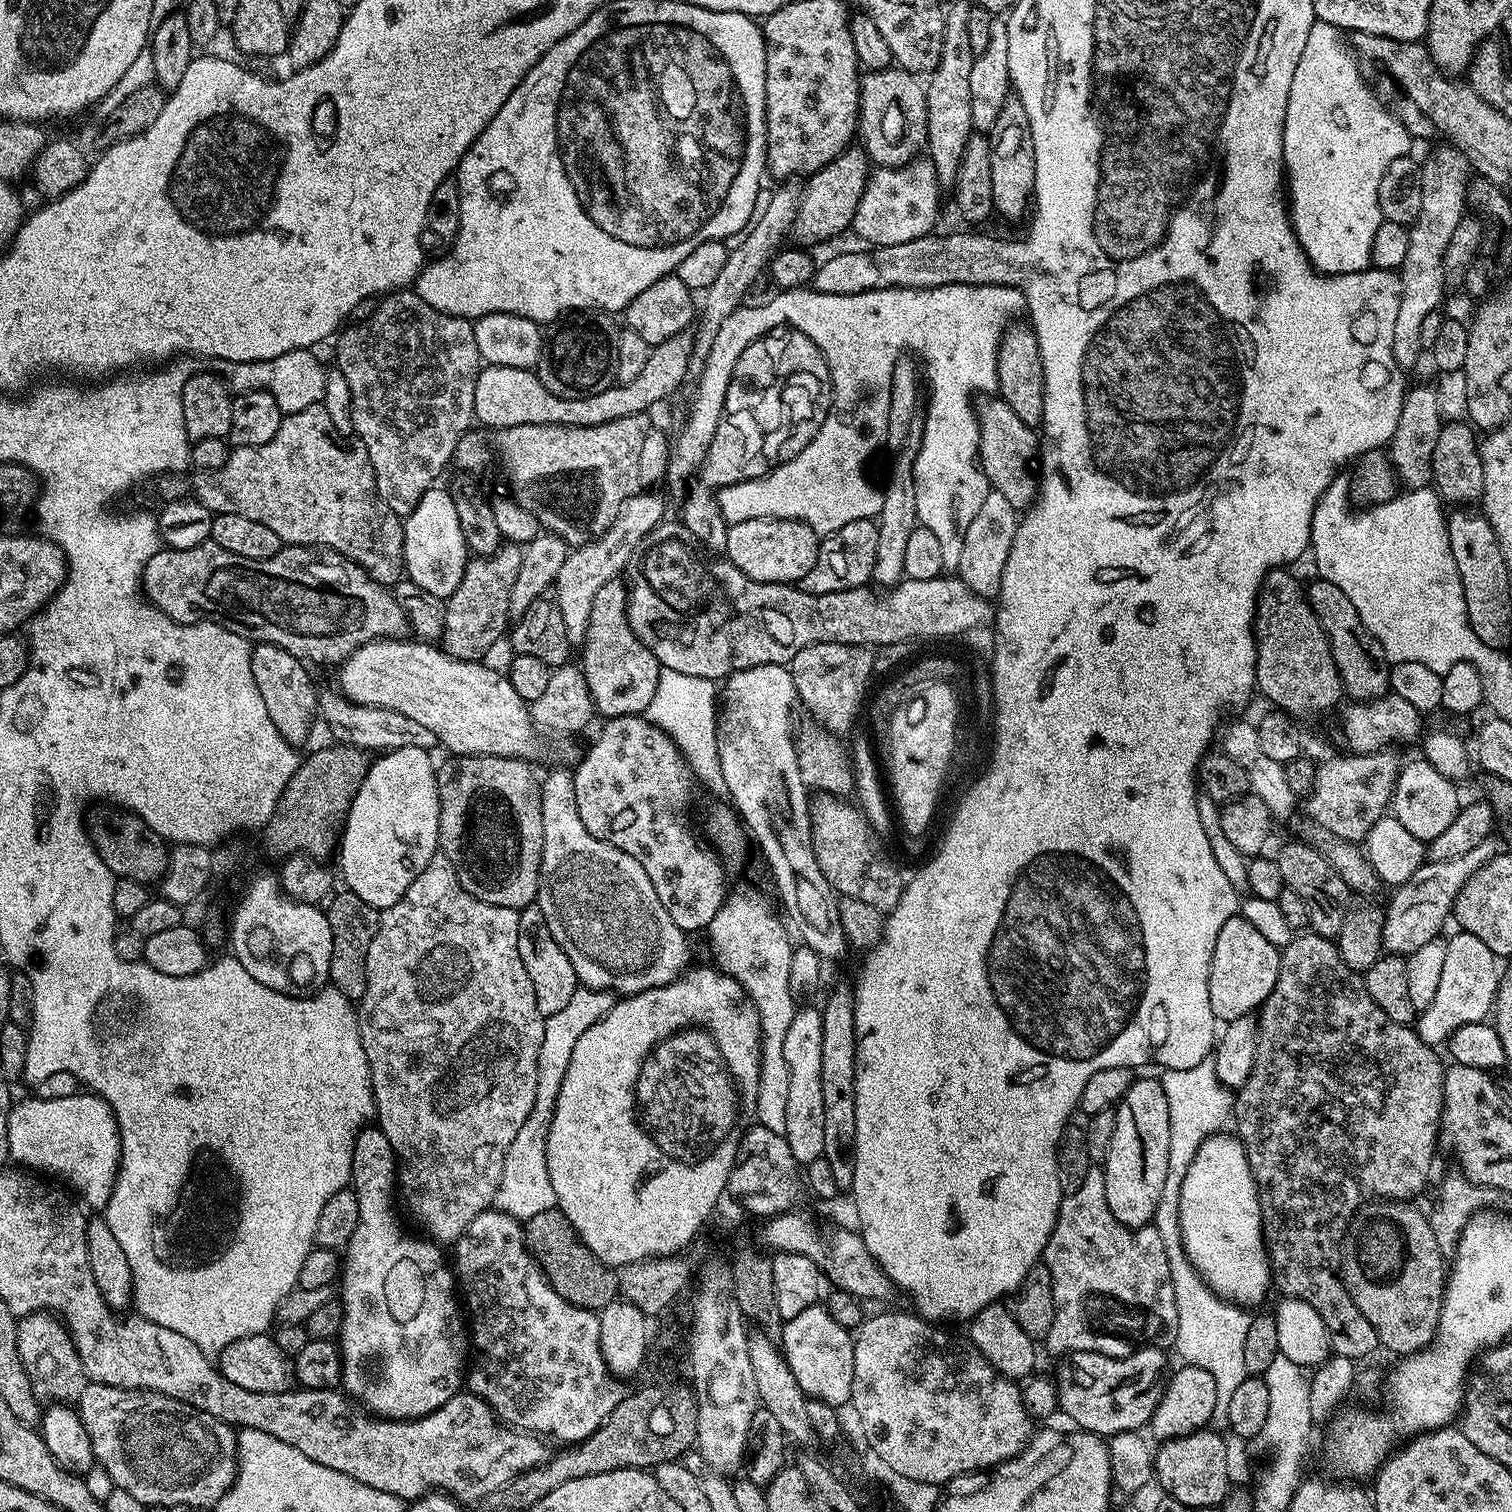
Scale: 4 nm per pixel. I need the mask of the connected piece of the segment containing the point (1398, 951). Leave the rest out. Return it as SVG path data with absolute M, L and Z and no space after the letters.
M1494 836L1488 837L1469 853L1443 862L1425 861L1404 884L1393 891L1395 893L1385 907L1382 932L1383 946L1389 955L1407 956L1441 933L1439 930L1447 916L1449 919L1462 886L1500 851L1496 839Z

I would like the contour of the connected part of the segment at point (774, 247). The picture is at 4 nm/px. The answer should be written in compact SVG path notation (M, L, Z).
M784 182L779 185L780 189L775 189L770 198L770 206L766 206L766 214L762 218L754 221L748 228L748 237L738 250L728 253L723 269L718 273L718 278L710 282L710 286L703 289L704 313L699 313L698 327L695 329L695 340L693 342L693 352L689 356L688 376L699 378L702 370L706 366L706 358L710 358L710 346L714 346L714 334L718 334L722 322L734 314L734 310L741 307L744 295L752 288L752 283L767 269L772 257L781 249L784 235L789 235L792 223L796 217L796 211L800 205L801 185L796 182Z

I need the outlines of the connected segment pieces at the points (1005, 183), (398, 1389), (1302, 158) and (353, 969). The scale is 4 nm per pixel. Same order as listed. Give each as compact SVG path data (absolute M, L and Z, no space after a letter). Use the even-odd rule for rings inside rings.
M1009 95L1008 100L1002 102L1002 110L998 110L998 122L994 122L987 138L990 146L990 182L994 193L995 215L1009 216L1016 220L1024 211L1029 211L1036 191L1034 142L1030 138L1026 106L1019 96Z
M365 1126L354 1142L351 1183L358 1198L360 1217L342 1256L338 1299L344 1306L344 1321L340 1327L338 1347L342 1388L351 1399L377 1417L414 1420L438 1410L461 1391L466 1380L470 1332L458 1303L458 1285L449 1257L448 1260L444 1257L445 1249L431 1239L415 1240L407 1236L392 1213L392 1192L394 1196L397 1176L398 1161L392 1152L390 1138L386 1138L378 1126Z
M1317 20L1313 24L1310 38L1306 38L1306 50L1302 58L1298 58L1298 70L1294 70L1294 82L1290 82L1290 98L1286 102L1286 118L1284 119L1284 171L1286 173L1286 196L1290 201L1292 230L1313 268L1325 276L1362 272L1371 265L1374 234L1382 223L1378 202L1378 186L1382 182L1382 174L1386 174L1390 162L1409 155L1408 147L1414 144L1413 137L1409 136L1401 120L1381 104L1379 95L1373 92L1369 84L1365 82L1360 66L1356 63L1355 55L1350 51L1345 37L1343 40L1340 36L1343 36L1341 29L1328 25L1324 21Z
M347 890L339 892L331 897L326 908L332 935L328 979L331 987L337 988L347 1000L358 1002L366 994L366 954L370 942L374 942L374 934L378 934L381 909L370 906L370 902L362 902L358 894Z

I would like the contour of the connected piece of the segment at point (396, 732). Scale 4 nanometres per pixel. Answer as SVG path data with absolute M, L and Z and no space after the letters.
M321 691L318 696L318 712L322 720L332 727L333 741L347 744L349 748L363 748L372 754L380 754L385 750L406 746L418 746L429 750L435 749L434 746L437 747L436 736L430 734L426 726L406 718L406 714L398 714L389 708L355 704L347 696L333 692Z

